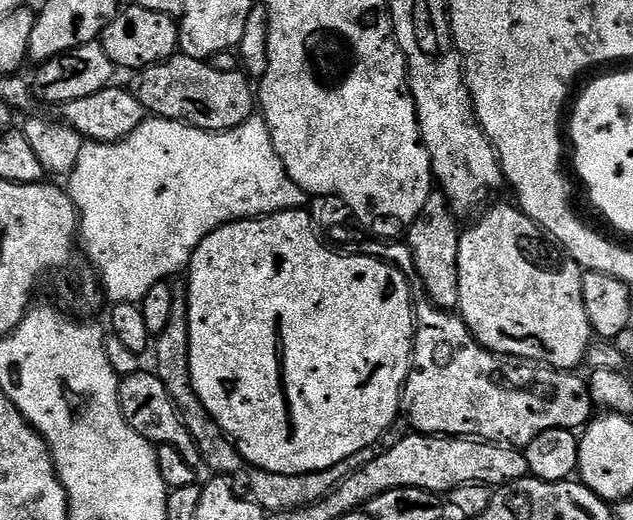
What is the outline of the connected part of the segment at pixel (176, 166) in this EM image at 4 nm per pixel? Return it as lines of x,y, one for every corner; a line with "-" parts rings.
253,116
246,119
238,128
217,132
214,130
199,130
196,126
189,126
187,122
171,122
169,118
145,117
144,123
130,136
120,142
90,142
85,141
78,155
78,162
70,177
67,179
66,189
72,195
72,202
76,206
78,215
78,242
89,262
92,263
99,281
102,283
103,293
111,299
111,303
141,303
150,288
160,282
171,279
181,272
187,271
192,254
202,244
202,240
210,232
222,228
231,222
242,222
246,218
259,218
266,214
276,214
280,210
298,210
307,207
310,196
286,172
278,152
274,148
274,140
270,136
268,126
263,117

